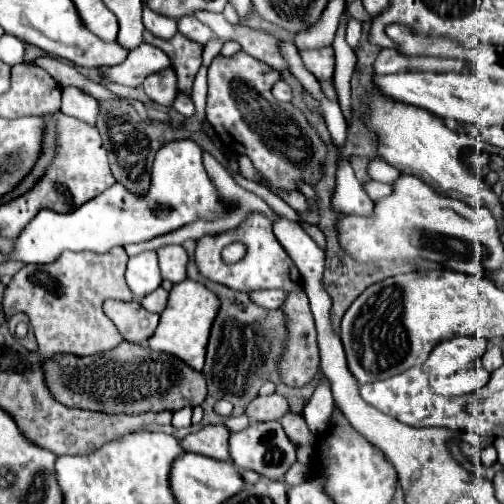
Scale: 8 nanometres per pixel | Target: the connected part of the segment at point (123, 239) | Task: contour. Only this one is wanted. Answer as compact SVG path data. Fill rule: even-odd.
M179 139L179 142L171 142L157 152L147 196L135 196L123 186L113 184L107 192L95 196L75 212L55 214L51 210L41 210L17 238L11 258L25 264L47 264L63 250L91 250L103 254L113 246L145 242L199 218L213 220L217 214L225 212L225 204L219 200L205 174L202 155L203 151L195 141Z

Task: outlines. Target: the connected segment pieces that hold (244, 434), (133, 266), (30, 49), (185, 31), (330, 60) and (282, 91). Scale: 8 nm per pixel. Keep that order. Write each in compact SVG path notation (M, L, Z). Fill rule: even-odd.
M251 422L245 430L233 432L229 438L229 454L237 468L241 470L253 470L259 476L281 480L287 468L297 460L295 458L295 446L283 432L283 426L279 422Z
M141 252L137 256L131 256L127 262L125 272L127 284L135 298L139 300L147 292L153 292L161 284L161 274L157 266L157 254L155 252Z
M25 44L25 56L23 56L23 64L33 66L37 58L49 58L49 54L43 48L37 48L33 44Z
M193 16L179 20L177 26L179 26L179 32L181 32L185 38L189 38L189 40L193 40L193 42L199 42L199 44L209 42L209 40L215 36L209 26L205 26L203 22L199 22L199 20L193 18Z
M331 46L317 48L317 50L299 50L299 56L301 56L305 68L311 74L315 74L315 78L329 80L333 76L335 56L333 56L333 48Z
M277 80L273 84L273 96L279 100L279 102L289 102L291 100L291 88L285 84L285 80Z

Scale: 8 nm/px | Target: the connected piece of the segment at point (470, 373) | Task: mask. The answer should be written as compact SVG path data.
M479 366L463 368L463 372L455 372L455 376L431 380L431 390L441 396L463 396L475 392L479 386L487 384L489 372Z

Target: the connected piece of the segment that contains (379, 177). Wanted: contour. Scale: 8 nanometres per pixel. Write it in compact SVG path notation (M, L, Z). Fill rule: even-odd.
M375 156L373 160L369 160L367 164L367 174L369 178L377 180L377 182L387 182L391 184L397 176L399 176L399 170L397 168L391 168L389 162L385 162L381 156Z

